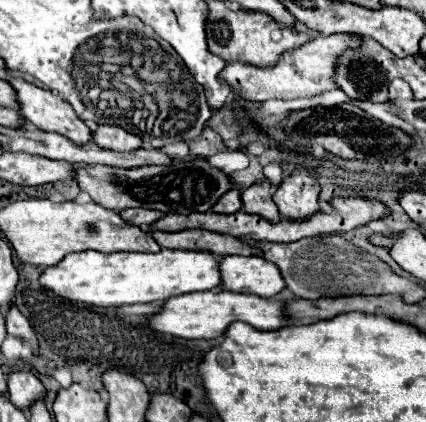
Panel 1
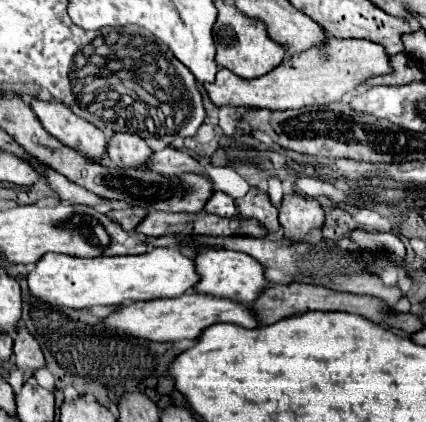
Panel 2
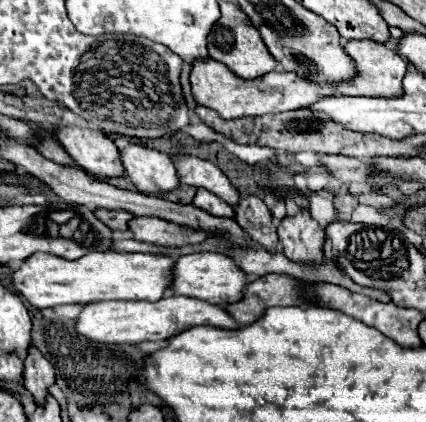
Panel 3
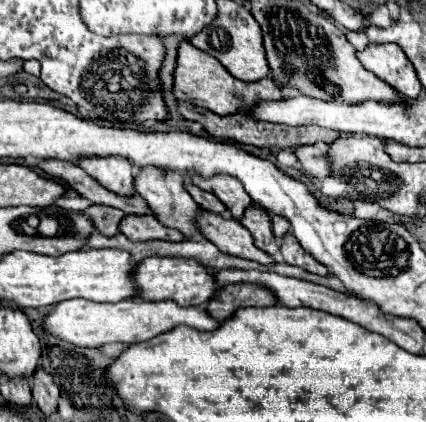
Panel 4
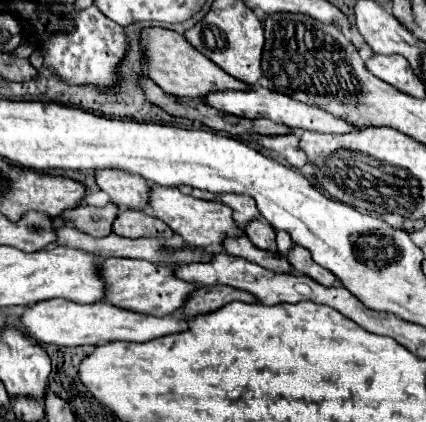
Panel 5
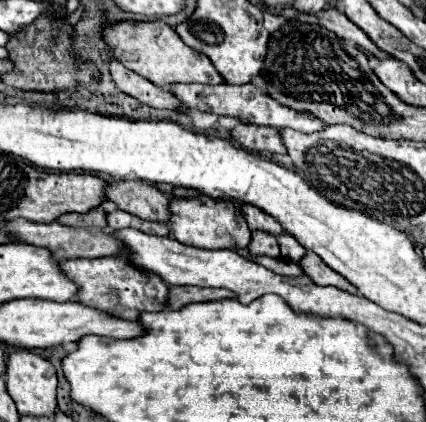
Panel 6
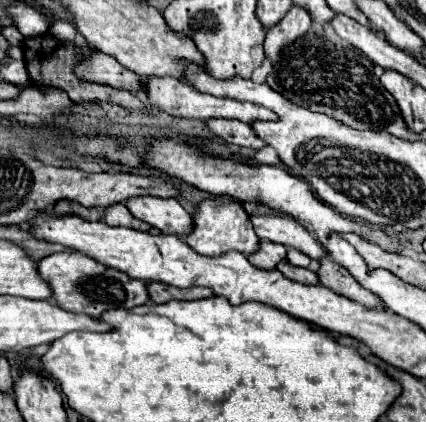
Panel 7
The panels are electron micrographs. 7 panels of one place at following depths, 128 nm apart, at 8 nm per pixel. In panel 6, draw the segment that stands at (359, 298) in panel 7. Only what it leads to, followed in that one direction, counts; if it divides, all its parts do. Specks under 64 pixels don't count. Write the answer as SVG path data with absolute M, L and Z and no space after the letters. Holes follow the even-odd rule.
M306 252L304 260L300 262L300 266L304 268L304 272L314 280L314 284L320 284L320 286L336 286L344 292L350 292L350 294L356 294L356 286L350 284L348 280L344 280L344 276L340 276L338 272L334 272L330 266L326 266L320 256L316 256L314 252Z

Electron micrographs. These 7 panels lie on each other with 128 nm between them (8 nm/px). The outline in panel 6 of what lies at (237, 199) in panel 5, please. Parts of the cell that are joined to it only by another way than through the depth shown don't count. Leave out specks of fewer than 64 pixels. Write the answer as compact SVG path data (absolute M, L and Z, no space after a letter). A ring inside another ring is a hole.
M242 204L240 210L244 212L244 218L248 220L248 226L250 226L252 230L270 232L270 234L274 234L274 236L284 234L284 228L282 228L272 216L268 216L266 212L260 212L258 208L252 208L250 204Z

